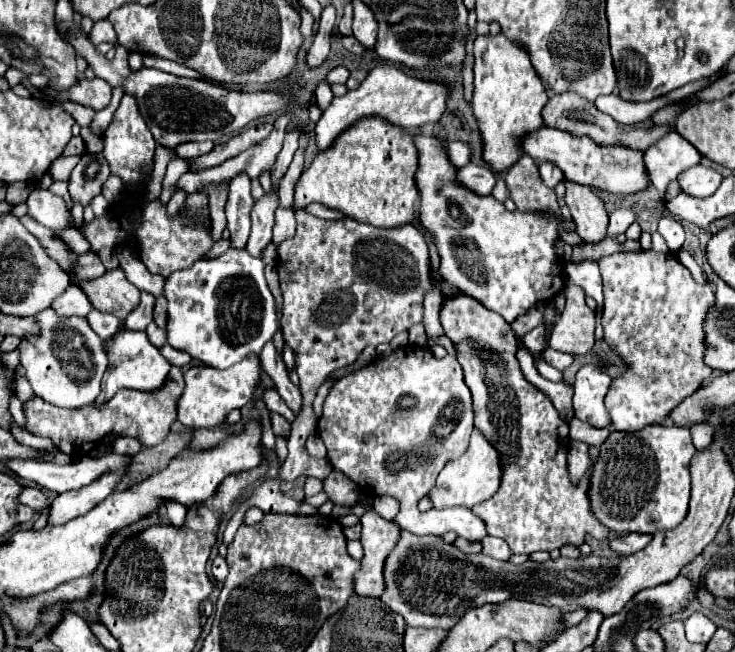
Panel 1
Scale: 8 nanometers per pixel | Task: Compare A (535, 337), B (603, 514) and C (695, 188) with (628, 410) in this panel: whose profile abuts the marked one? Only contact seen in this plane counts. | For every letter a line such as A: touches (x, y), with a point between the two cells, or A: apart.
A: apart
B: touches (641, 428)
C: apart

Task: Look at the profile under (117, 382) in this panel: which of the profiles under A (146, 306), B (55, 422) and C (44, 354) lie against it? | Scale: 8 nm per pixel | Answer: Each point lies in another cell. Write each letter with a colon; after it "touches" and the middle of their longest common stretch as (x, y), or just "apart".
A: touches (133, 330)
B: touches (134, 389)
C: touches (104, 371)

